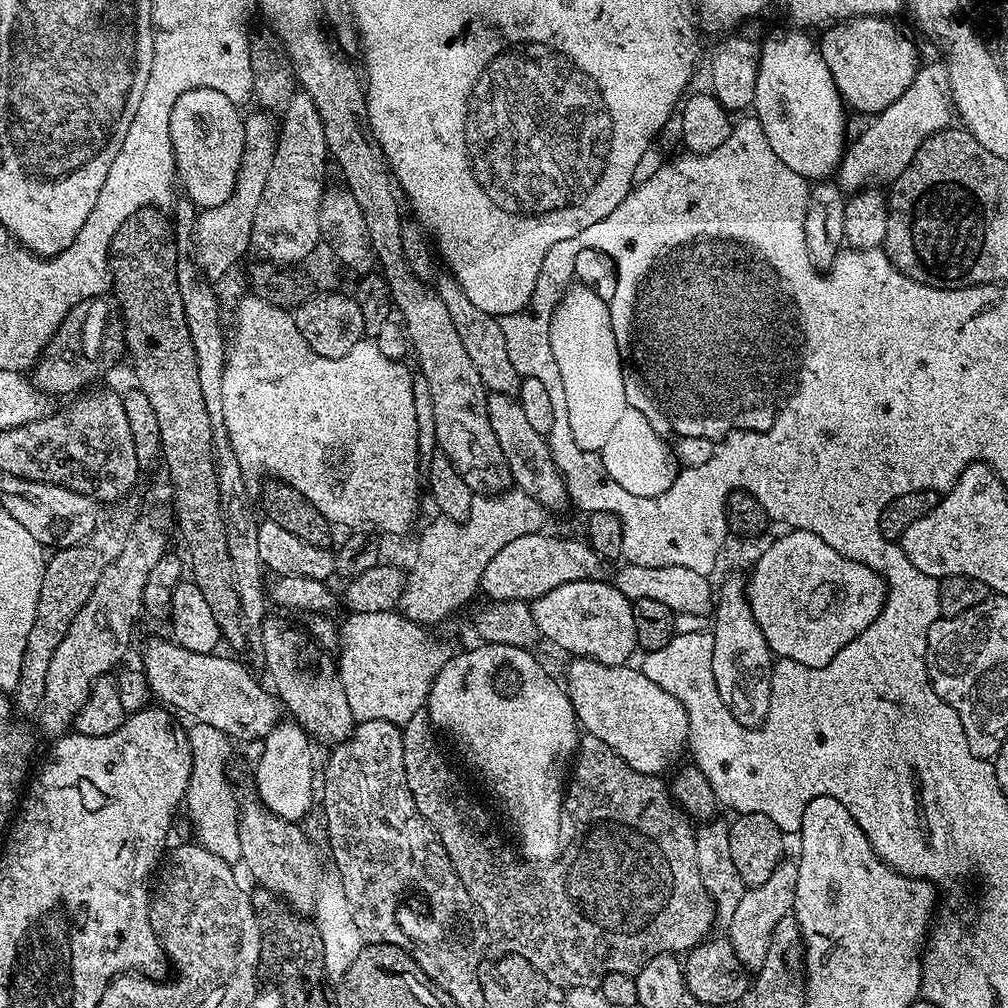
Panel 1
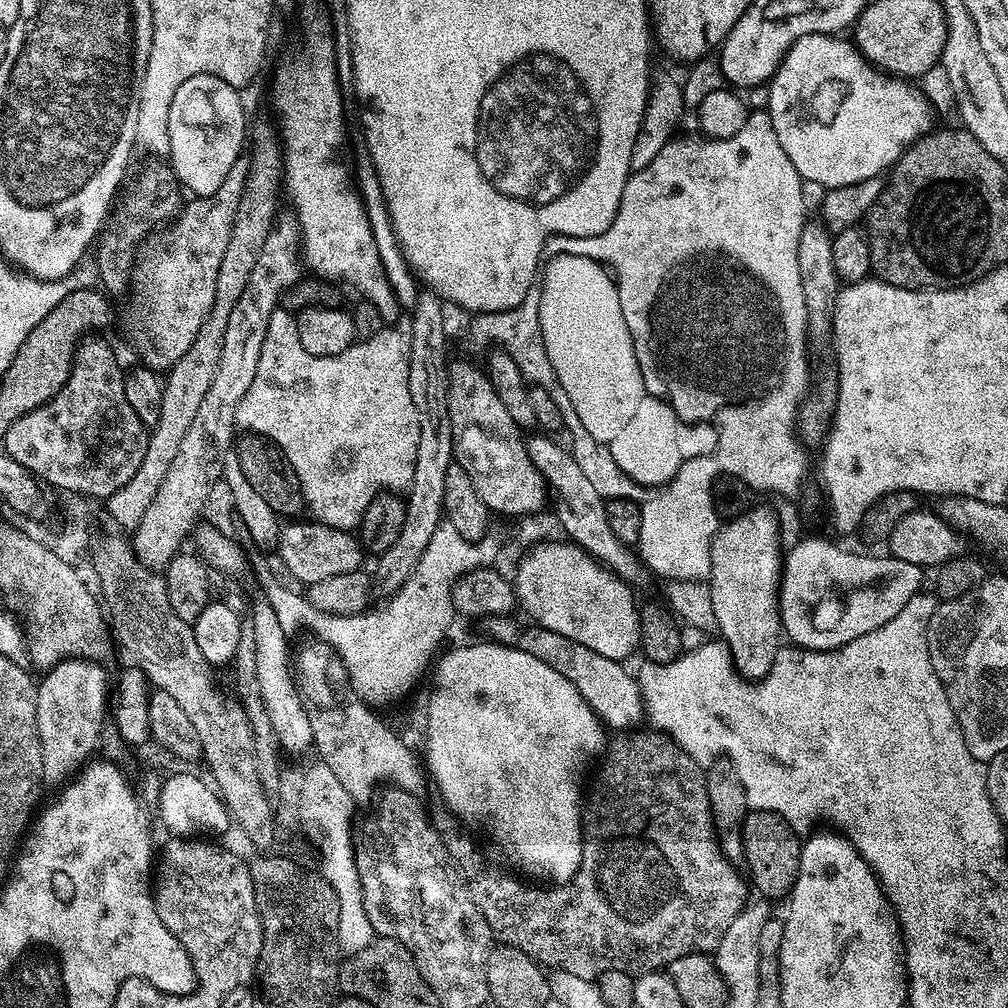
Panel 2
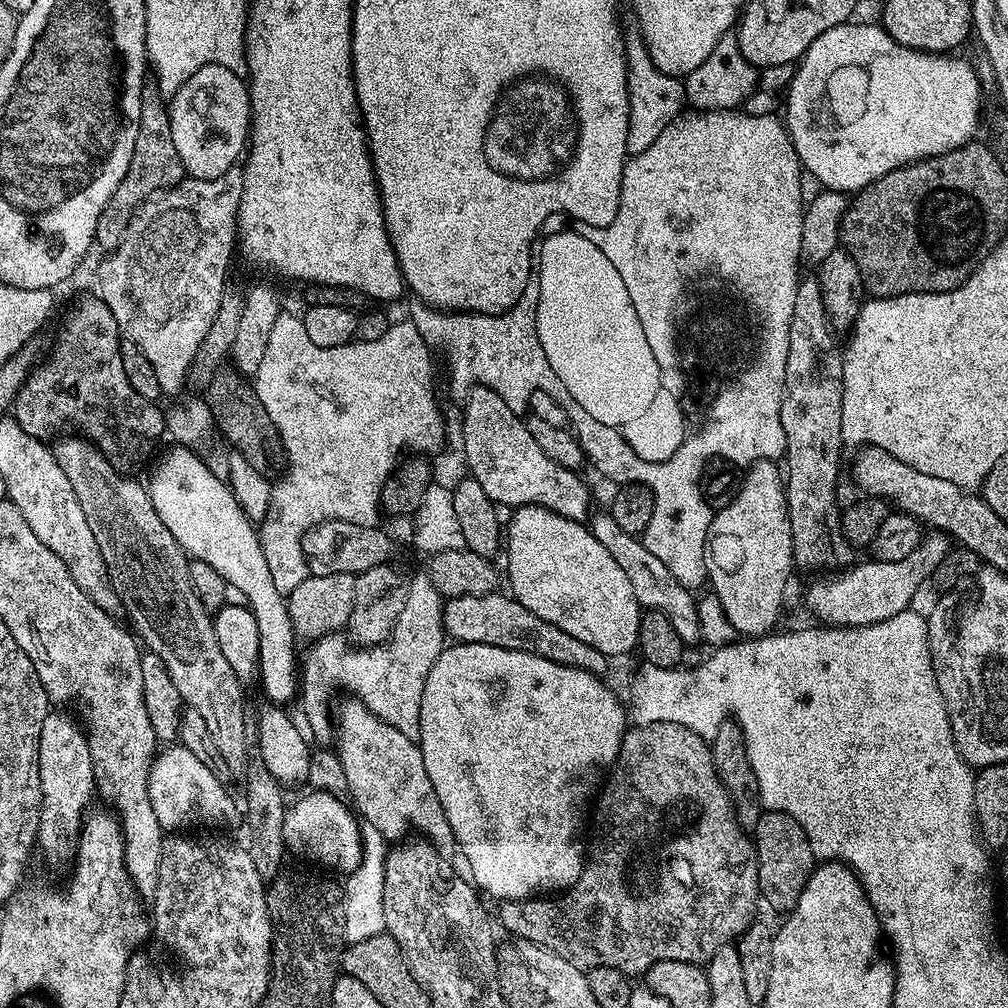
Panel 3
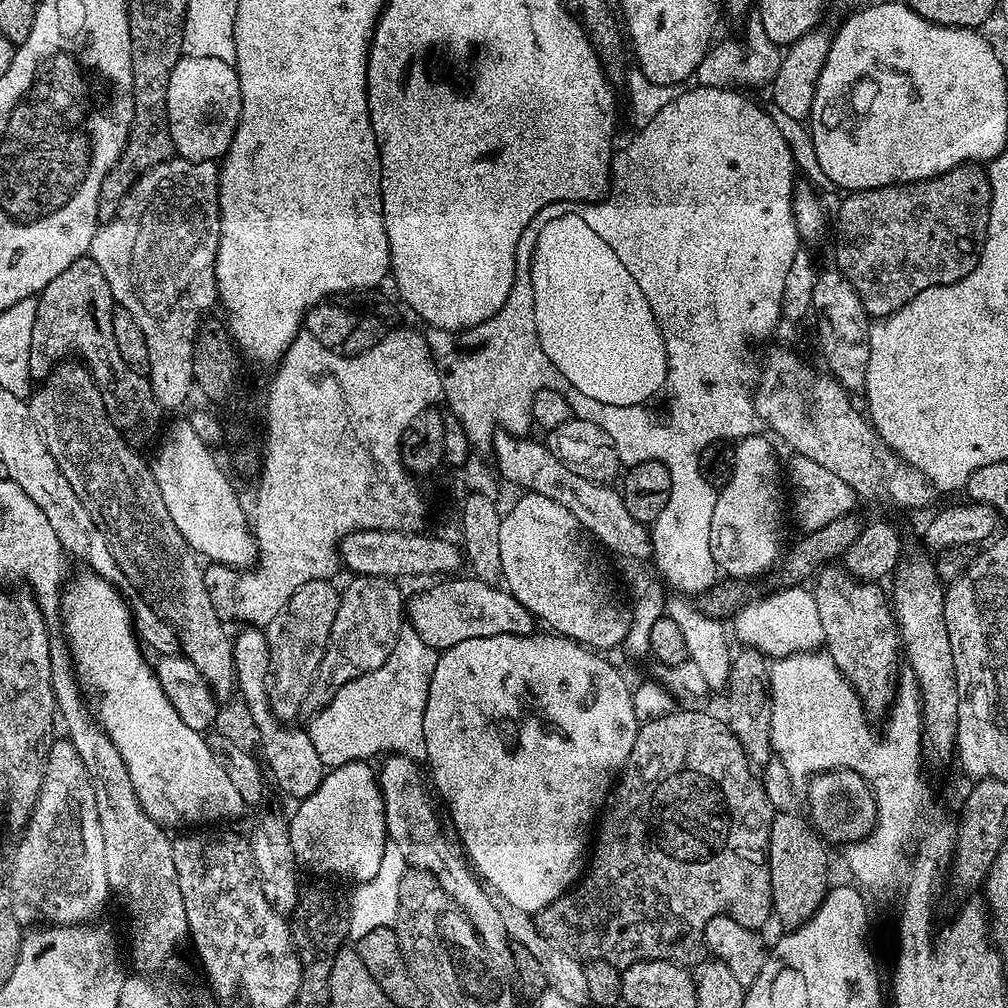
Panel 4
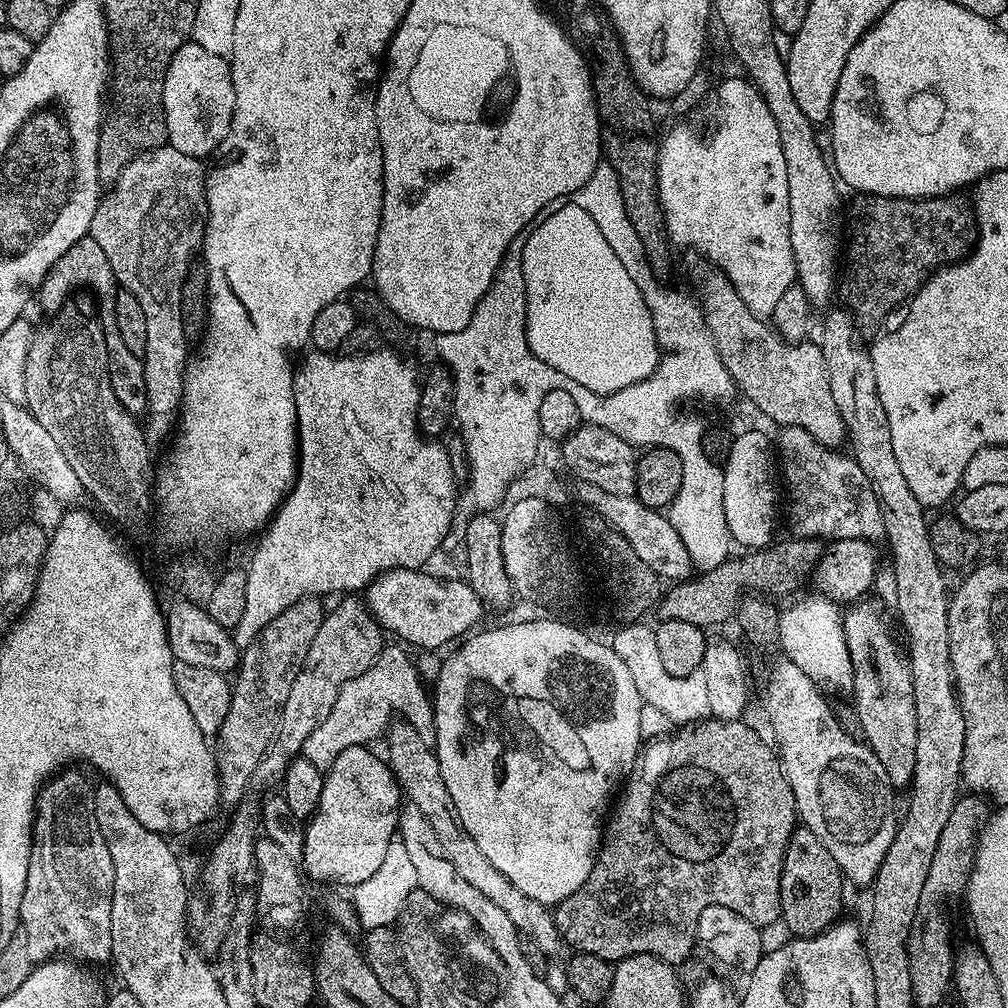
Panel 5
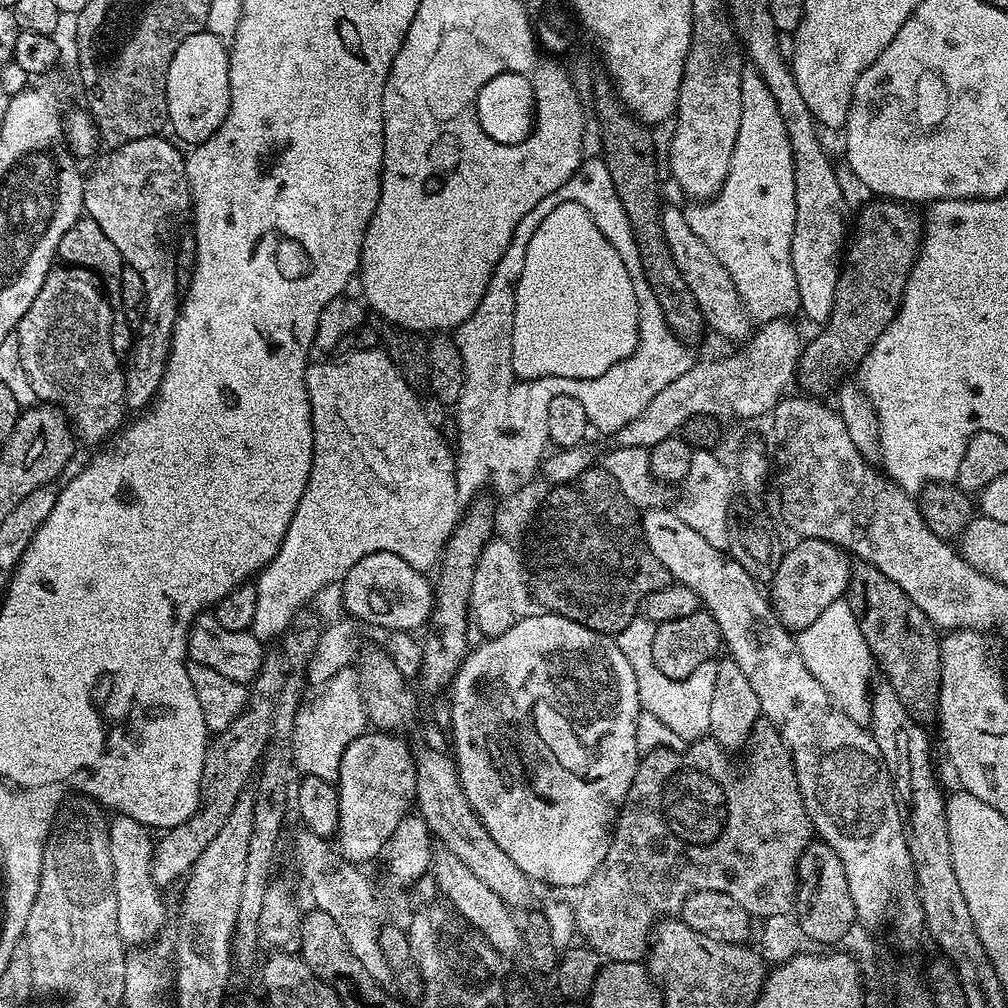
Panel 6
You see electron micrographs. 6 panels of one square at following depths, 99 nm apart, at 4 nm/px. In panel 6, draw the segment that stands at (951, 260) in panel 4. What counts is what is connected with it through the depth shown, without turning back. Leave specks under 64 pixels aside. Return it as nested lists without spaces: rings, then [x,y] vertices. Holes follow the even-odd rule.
[[[873,198],[859,209],[854,216],[854,235],[846,248],[846,255],[842,260],[838,290],[834,290],[834,310],[830,318],[819,329],[820,332],[811,341],[805,343],[800,354],[798,365],[798,384],[805,393],[812,398],[828,398],[839,389],[845,379],[844,372],[851,368],[859,369],[863,365],[868,351],[878,342],[882,330],[890,326],[896,319],[896,310],[904,300],[904,291],[908,285],[908,275],[920,254],[922,237],[926,227],[922,216],[914,209],[908,208],[907,203],[891,198]]]

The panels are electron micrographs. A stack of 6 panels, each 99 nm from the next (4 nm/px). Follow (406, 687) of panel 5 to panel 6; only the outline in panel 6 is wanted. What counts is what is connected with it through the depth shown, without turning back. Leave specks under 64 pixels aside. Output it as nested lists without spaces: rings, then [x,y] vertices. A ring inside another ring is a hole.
[[[351,667],[343,668],[338,674],[334,674],[328,680],[328,683],[323,685],[321,692],[324,693],[313,704],[305,703],[296,713],[296,725],[292,731],[293,762],[297,773],[335,781],[336,774],[340,771],[342,754],[346,750],[346,746],[350,746],[350,742],[354,742],[354,738],[363,736],[369,727],[368,715],[364,712],[364,703],[360,697],[358,680]]]

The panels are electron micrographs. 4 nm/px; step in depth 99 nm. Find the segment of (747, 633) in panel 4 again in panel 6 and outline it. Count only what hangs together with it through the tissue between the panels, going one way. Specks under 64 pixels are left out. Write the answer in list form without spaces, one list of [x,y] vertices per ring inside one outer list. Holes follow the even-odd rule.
[[[841,598],[826,606],[826,610],[822,610],[808,628],[799,629],[796,645],[802,654],[802,662],[806,662],[806,670],[818,678],[822,690],[826,690],[833,704],[854,722],[867,725],[870,720],[868,679],[872,676],[872,668],[874,672],[874,661],[847,599]]]

